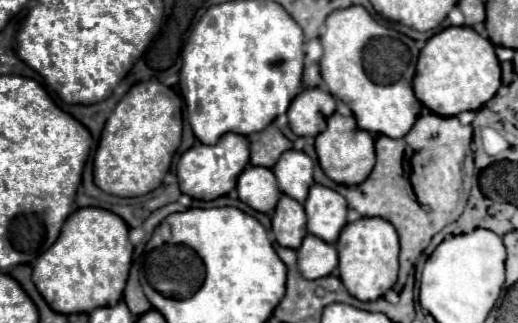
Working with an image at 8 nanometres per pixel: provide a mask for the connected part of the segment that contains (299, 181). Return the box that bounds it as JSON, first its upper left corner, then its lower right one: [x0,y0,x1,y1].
[272,149,314,203]

